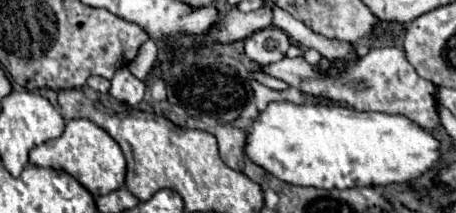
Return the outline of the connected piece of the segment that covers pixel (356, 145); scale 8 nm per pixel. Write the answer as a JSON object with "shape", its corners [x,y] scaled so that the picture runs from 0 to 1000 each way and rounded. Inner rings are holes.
{"shape":[[[590,484],[537,653],[537,737],[607,840],[695,887],[888,859],[963,756],[963,671],[893,549],[796,531],[752,493]]]}

